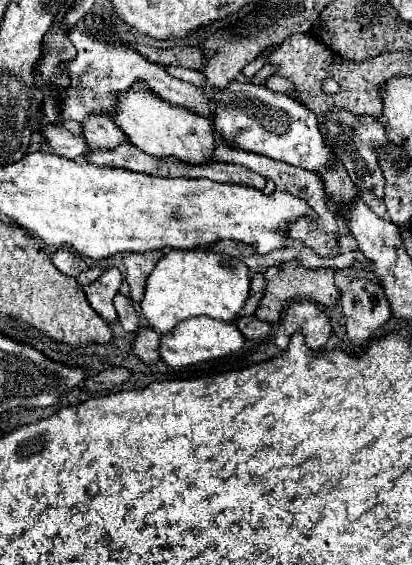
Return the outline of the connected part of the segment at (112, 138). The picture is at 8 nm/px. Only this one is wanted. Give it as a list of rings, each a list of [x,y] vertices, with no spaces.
[[[91,114],[81,126],[83,126],[83,136],[91,150],[113,150],[119,144],[127,142],[121,128],[117,128],[117,124],[107,116]]]

